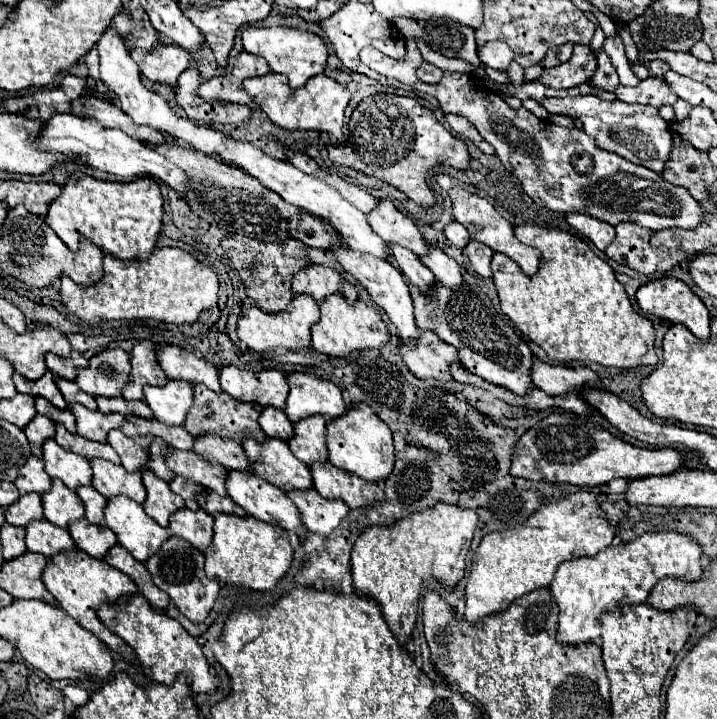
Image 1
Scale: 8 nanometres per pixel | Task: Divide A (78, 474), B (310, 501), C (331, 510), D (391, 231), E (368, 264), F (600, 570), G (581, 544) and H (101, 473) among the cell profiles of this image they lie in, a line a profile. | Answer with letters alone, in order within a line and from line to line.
A
B C
D
E
F
G
H

